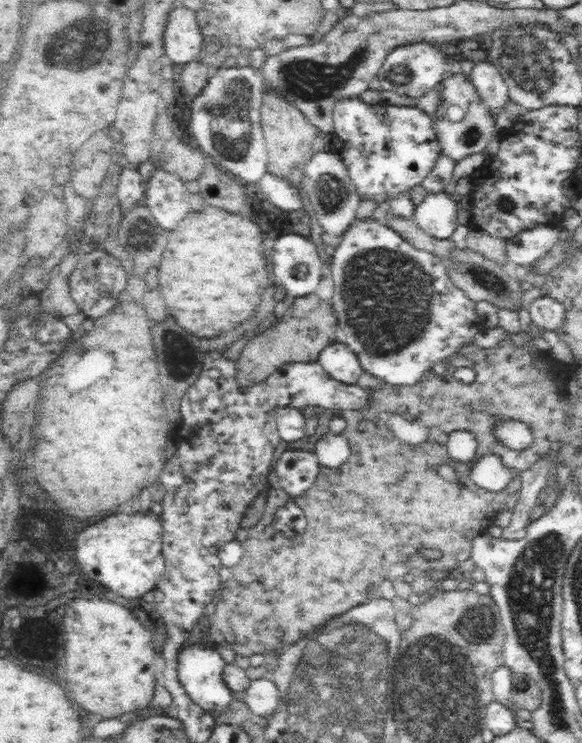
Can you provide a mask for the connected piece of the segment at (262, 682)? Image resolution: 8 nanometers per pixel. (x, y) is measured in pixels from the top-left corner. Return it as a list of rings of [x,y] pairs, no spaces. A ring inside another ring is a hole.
[[[269,675],[250,681],[245,688],[244,701],[256,717],[270,716],[280,703],[280,690]]]

